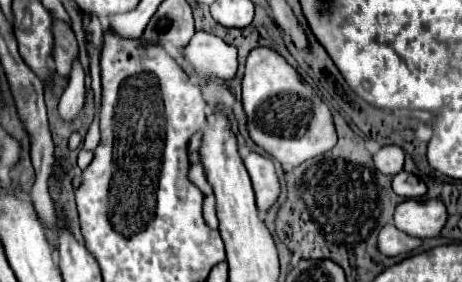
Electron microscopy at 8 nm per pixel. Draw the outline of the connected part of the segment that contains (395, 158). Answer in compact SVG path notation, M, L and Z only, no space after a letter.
M382 146L374 154L374 164L382 174L398 174L404 166L404 152L398 146Z

